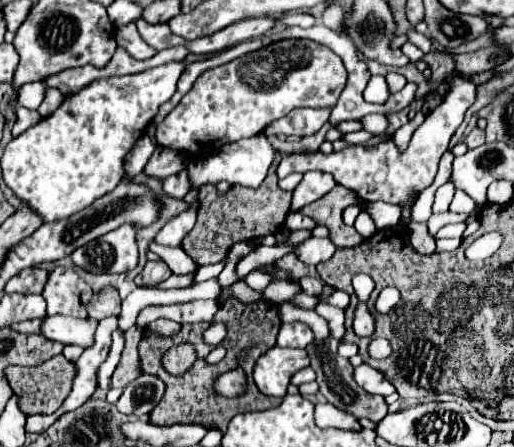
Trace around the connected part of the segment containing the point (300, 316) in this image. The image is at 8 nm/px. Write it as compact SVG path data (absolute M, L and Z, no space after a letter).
M293 308L293 314L291 314L291 322L303 322L307 324L313 332L315 332L315 338L323 340L323 338L329 338L331 330L329 330L329 324L325 318L321 318L315 310L305 310L305 308Z

